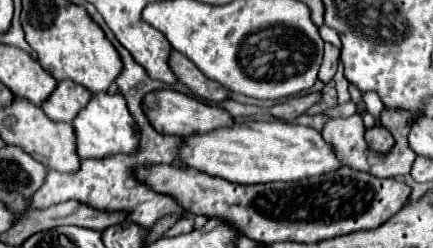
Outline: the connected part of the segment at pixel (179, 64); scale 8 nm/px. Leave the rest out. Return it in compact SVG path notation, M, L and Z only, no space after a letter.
M172 49L170 57L168 57L168 65L170 65L172 73L176 75L176 79L180 83L184 83L194 95L198 95L202 99L208 99L208 101L214 101L214 103L228 97L228 91L222 85L218 85L216 81L202 75L198 71L198 67L194 67L194 63L188 61L182 53Z

